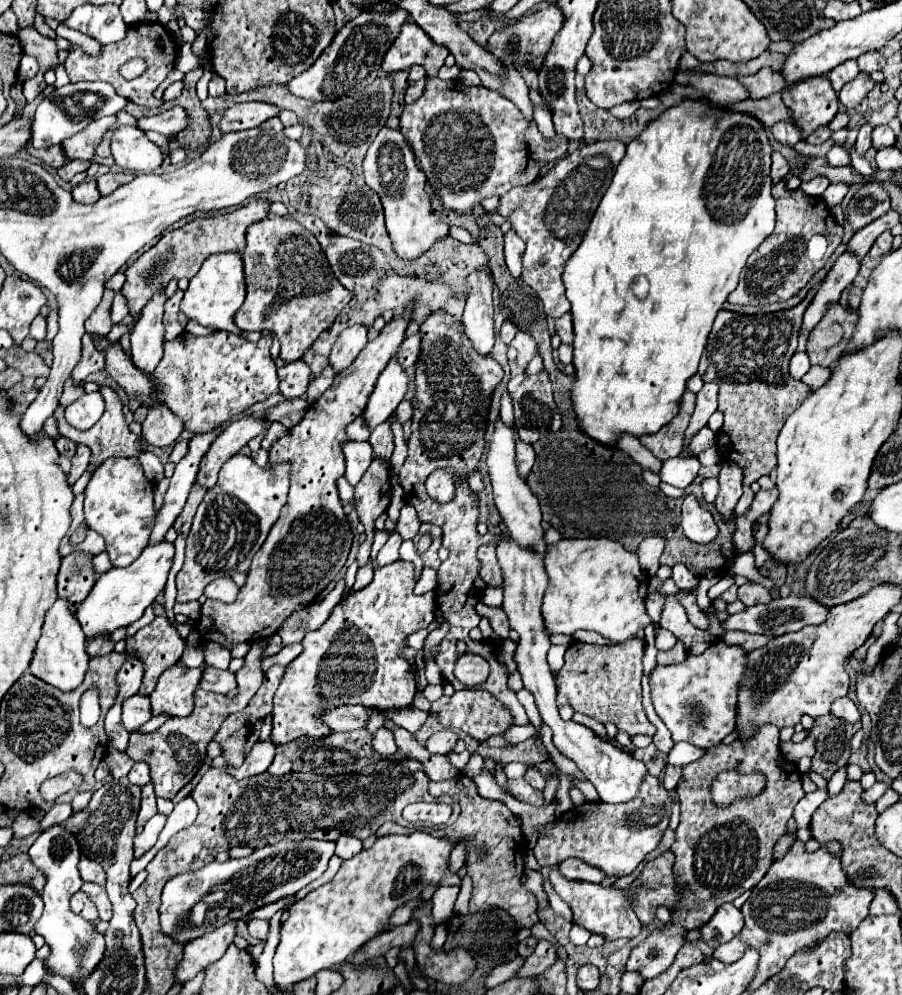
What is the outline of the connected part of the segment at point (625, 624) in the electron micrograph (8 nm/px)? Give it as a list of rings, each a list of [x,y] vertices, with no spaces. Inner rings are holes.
[[[607,537],[561,539],[559,543],[549,545],[545,569],[549,587],[543,599],[543,619],[551,635],[571,635],[577,629],[589,629],[613,643],[623,643],[653,623],[643,603],[649,575],[641,573],[637,555],[623,549],[621,543]]]

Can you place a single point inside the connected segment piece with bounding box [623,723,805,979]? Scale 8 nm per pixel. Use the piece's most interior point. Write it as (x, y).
(720, 852)

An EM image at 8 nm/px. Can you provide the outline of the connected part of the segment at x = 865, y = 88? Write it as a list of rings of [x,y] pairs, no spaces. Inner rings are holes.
[[[859,73],[859,77],[855,81],[851,81],[851,83],[847,83],[847,85],[841,87],[841,91],[839,91],[839,103],[847,111],[855,109],[861,103],[861,99],[873,89],[873,85],[875,83],[869,79],[867,73]]]

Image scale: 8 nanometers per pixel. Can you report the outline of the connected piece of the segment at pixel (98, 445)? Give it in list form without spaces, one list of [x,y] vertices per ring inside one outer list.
[[[101,387],[99,391],[101,391],[101,395],[103,395],[107,407],[105,407],[103,417],[97,421],[97,427],[91,427],[91,429],[85,431],[85,433],[75,433],[75,429],[67,429],[67,423],[65,423],[64,419],[64,408],[58,407],[54,412],[56,421],[59,421],[59,431],[63,433],[63,437],[69,437],[69,439],[75,441],[75,443],[85,443],[85,445],[89,445],[89,449],[91,449],[91,453],[93,453],[89,465],[91,465],[93,469],[95,469],[97,465],[101,465],[101,461],[105,461],[107,457],[119,457],[119,455],[121,455],[121,457],[135,457],[135,455],[141,451],[141,435],[133,435],[133,433],[129,431],[129,423],[125,421],[123,403],[121,403],[117,391],[113,391],[111,387]]]

